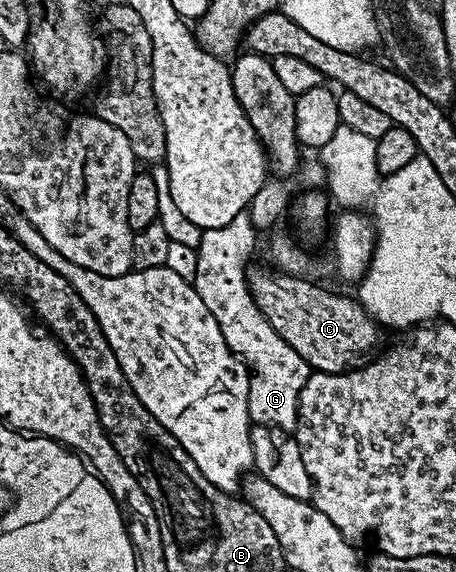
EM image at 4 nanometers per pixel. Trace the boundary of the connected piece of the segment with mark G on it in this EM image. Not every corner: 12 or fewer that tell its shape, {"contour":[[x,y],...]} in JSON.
{"contour":[[245,212],[199,235],[196,287],[249,368],[253,423],[295,431],[314,373],[248,290]]}

